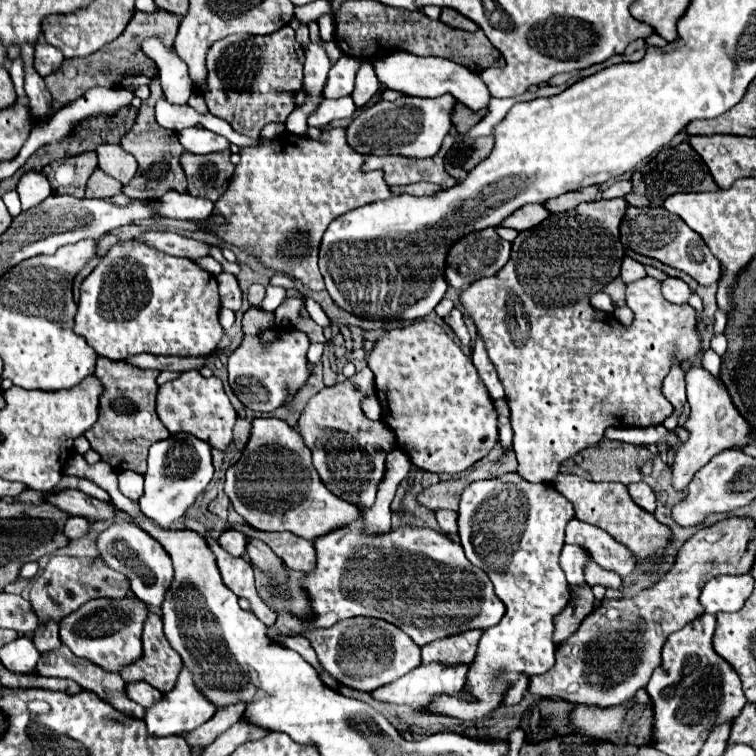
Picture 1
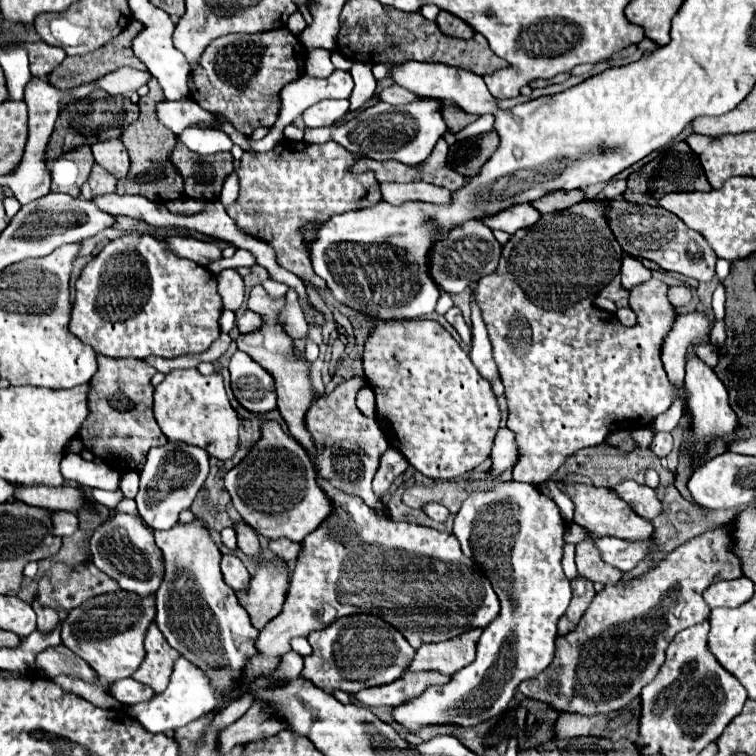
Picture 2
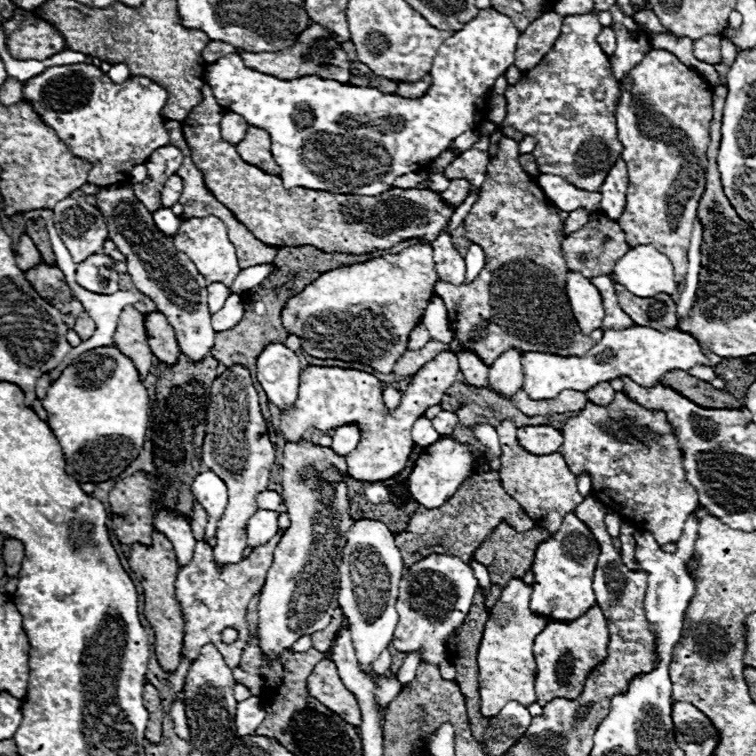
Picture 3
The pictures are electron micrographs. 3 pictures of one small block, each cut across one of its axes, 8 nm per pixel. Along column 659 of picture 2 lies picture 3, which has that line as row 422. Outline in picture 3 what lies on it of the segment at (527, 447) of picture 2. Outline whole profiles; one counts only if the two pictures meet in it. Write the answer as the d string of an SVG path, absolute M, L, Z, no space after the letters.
M440 352L434 360L426 362L410 380L408 390L402 396L402 402L396 410L386 410L382 400L380 380L362 370L350 368L324 368L308 366L300 374L298 398L290 410L280 414L280 432L286 440L300 440L306 428L314 426L322 432L344 424L356 424L360 428L360 442L346 458L348 476L354 480L382 482L390 476L396 476L406 468L414 440L410 436L414 422L434 404L440 404L446 390L452 386L458 374L458 358L452 352Z

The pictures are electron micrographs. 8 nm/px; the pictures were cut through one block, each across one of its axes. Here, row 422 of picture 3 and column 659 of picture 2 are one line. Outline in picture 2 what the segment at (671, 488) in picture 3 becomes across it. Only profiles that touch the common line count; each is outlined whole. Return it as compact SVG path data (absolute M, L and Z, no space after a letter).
M720 526L678 546L656 568L644 572L632 582L604 586L604 590L594 596L592 604L584 612L576 630L570 630L564 636L556 636L556 654L548 670L540 672L536 678L528 682L522 682L518 690L526 698L548 704L556 712L594 716L594 714L610 714L622 710L624 706L628 706L628 702L640 696L644 684L656 678L660 666L664 664L666 648L672 642L672 638L680 630L708 620L710 608L704 602L702 592L712 584L712 580L734 580L742 576L740 560L730 550L732 550L732 538L728 530Z

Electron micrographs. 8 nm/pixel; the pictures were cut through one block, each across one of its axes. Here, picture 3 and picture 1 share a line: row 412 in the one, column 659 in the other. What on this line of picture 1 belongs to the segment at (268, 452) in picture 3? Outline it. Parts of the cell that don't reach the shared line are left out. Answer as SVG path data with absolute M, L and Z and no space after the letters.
M626 206L626 214L620 222L620 242L632 252L656 258L666 266L672 266L676 270L690 274L702 286L708 286L720 280L720 262L710 252L702 236L696 234L680 216L664 210L662 206L660 208Z

